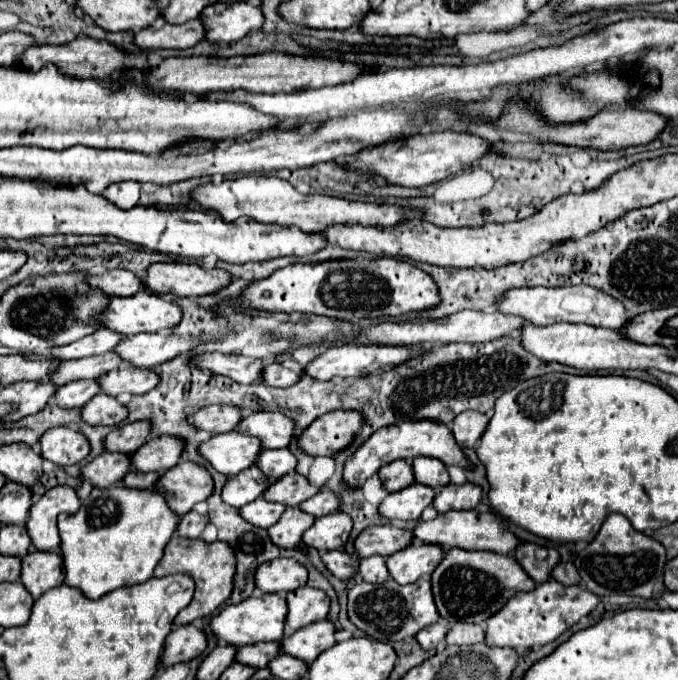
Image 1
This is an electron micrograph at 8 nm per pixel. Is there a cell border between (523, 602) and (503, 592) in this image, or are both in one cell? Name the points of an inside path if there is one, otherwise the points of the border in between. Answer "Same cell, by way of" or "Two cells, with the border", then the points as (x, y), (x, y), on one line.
Two cells, with the border (491, 617), (495, 616), (497, 612), (502, 611), (509, 603), (509, 600), (514, 598), (519, 592), (531, 592), (538, 585)

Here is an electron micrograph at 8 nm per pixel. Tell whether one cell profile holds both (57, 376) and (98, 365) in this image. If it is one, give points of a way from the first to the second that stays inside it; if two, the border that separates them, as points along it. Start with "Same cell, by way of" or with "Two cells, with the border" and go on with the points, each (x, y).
Same cell, by way of (78, 368)

